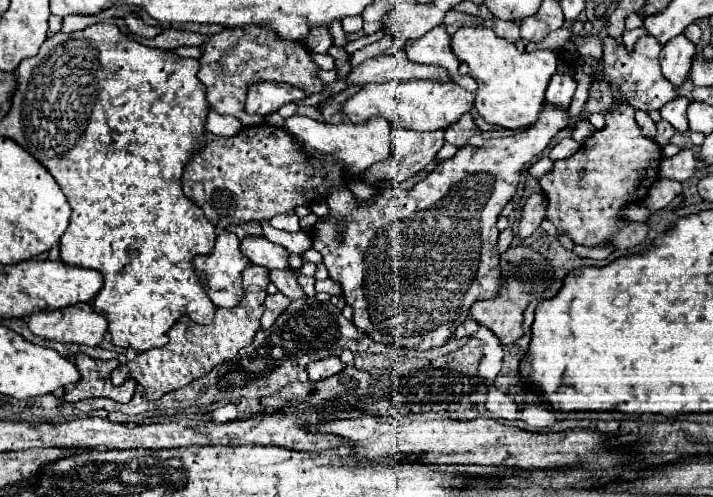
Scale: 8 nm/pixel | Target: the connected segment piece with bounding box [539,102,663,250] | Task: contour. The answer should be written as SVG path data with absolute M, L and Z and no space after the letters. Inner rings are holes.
M627 102L617 104L613 110L605 112L605 128L597 130L589 136L581 148L565 160L557 160L553 168L539 180L543 194L547 196L547 220L557 226L559 234L567 234L575 244L583 246L605 246L613 244L615 250L627 250L631 246L641 244L649 234L649 222L631 222L623 216L623 210L629 204L641 200L641 196L649 194L649 184L659 178L661 164L661 146L643 134L639 124L635 122L633 108Z

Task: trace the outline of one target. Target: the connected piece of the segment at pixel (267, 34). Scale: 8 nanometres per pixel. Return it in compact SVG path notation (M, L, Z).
M235 26L233 30L223 28L223 32L207 36L201 44L199 62L199 80L207 86L209 106L219 114L239 118L244 127L257 126L264 122L264 117L251 116L243 110L245 92L251 82L287 82L301 88L307 96L321 94L325 88L325 82L317 76L321 68L313 62L309 50L301 42L289 42L279 38L279 34L275 34L275 30L269 30L269 26Z

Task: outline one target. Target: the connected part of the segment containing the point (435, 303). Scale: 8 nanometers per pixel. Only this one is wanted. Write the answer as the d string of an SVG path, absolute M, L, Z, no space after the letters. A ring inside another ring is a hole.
M545 106L539 120L521 134L489 138L481 148L471 144L461 146L453 158L439 160L433 172L411 190L399 186L385 188L367 202L359 202L347 184L333 190L327 198L329 216L317 220L309 234L313 248L323 256L329 276L341 284L343 296L353 308L353 324L375 342L427 350L443 346L453 336L455 328L469 316L473 302L495 298L499 290L497 218L503 206L513 198L523 166L539 156L549 140L569 124L569 110Z

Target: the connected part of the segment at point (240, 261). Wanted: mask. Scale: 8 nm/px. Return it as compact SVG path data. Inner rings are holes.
M221 230L215 242L213 252L205 254L205 256L197 256L193 258L193 268L197 270L197 276L207 292L207 296L213 300L215 306L223 306L223 308L233 308L241 302L243 298L243 288L241 288L241 272L249 266L249 258L245 258L239 250L239 238L229 232L229 230Z

